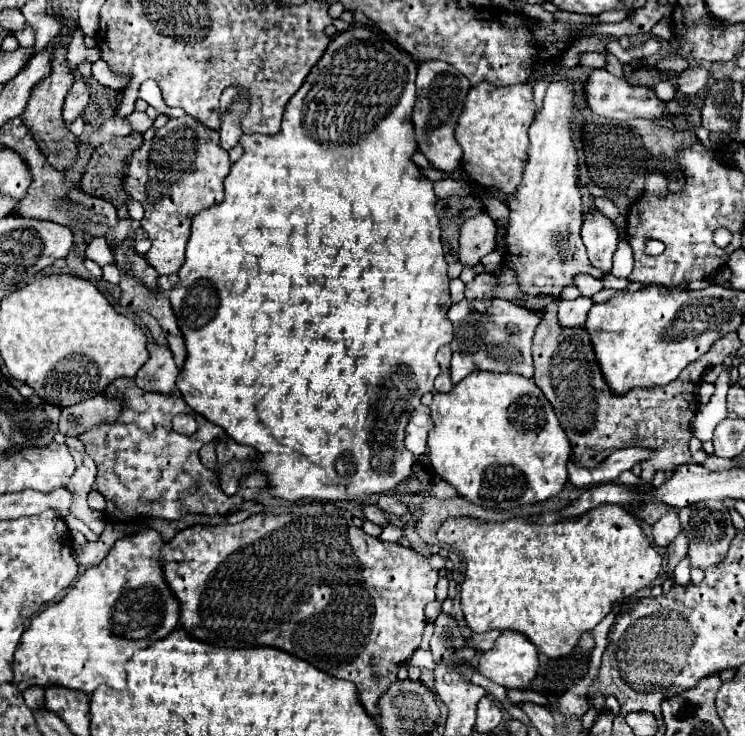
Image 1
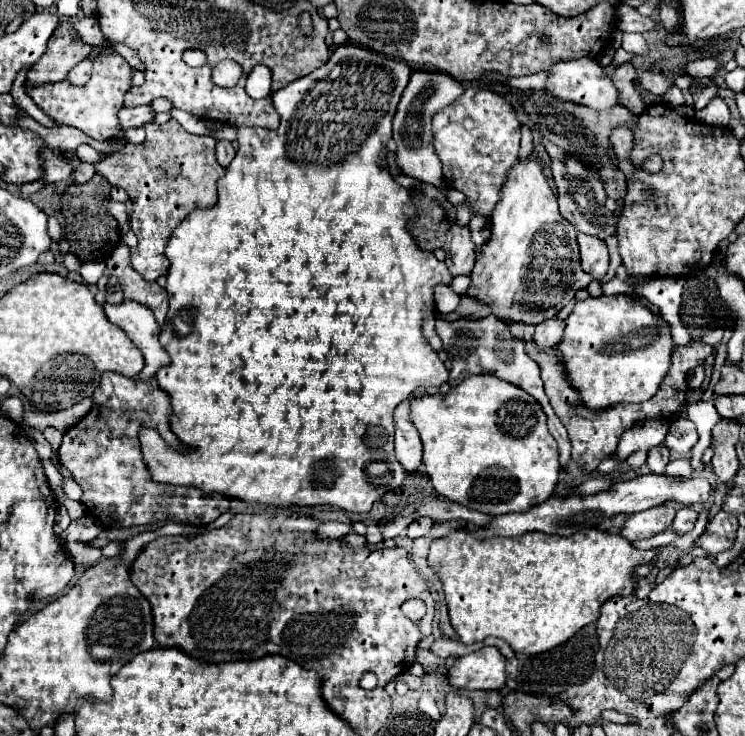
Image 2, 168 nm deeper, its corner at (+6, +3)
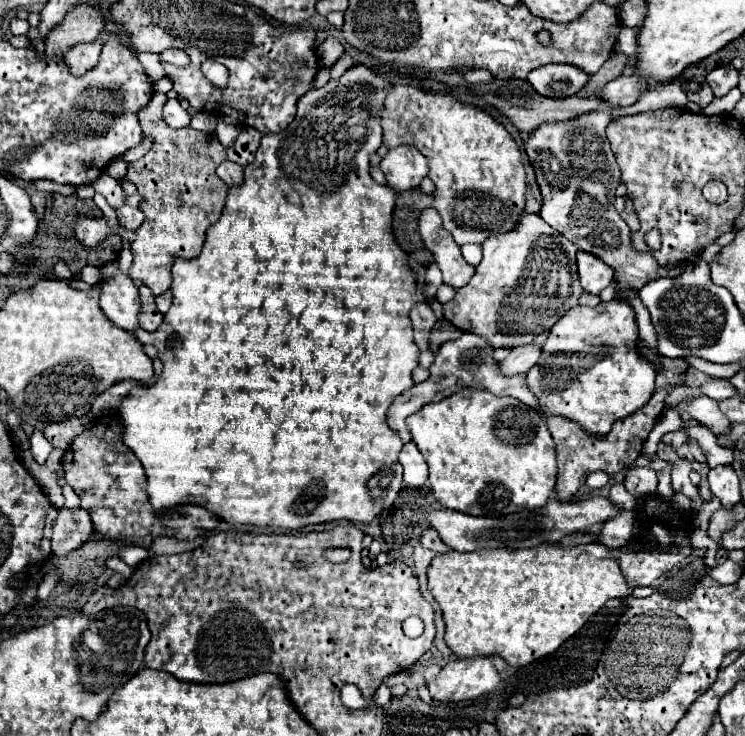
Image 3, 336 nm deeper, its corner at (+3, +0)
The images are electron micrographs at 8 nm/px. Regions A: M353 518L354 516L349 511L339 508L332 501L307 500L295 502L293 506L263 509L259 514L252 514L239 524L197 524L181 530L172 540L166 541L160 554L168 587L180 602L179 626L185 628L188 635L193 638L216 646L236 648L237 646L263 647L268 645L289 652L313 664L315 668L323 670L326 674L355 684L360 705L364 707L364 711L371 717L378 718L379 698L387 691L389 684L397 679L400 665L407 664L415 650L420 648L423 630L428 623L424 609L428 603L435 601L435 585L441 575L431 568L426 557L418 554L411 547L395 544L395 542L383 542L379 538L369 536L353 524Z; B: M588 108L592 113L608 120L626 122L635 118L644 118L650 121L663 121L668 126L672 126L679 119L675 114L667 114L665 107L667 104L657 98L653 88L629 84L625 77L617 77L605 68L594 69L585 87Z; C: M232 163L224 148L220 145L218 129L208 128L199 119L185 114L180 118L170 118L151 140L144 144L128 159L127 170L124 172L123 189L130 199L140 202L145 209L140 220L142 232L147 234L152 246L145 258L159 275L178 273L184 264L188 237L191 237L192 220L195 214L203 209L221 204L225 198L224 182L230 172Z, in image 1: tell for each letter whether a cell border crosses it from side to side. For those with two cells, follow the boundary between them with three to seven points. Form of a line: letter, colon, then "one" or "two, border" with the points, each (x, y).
A: one
B: one
C: one

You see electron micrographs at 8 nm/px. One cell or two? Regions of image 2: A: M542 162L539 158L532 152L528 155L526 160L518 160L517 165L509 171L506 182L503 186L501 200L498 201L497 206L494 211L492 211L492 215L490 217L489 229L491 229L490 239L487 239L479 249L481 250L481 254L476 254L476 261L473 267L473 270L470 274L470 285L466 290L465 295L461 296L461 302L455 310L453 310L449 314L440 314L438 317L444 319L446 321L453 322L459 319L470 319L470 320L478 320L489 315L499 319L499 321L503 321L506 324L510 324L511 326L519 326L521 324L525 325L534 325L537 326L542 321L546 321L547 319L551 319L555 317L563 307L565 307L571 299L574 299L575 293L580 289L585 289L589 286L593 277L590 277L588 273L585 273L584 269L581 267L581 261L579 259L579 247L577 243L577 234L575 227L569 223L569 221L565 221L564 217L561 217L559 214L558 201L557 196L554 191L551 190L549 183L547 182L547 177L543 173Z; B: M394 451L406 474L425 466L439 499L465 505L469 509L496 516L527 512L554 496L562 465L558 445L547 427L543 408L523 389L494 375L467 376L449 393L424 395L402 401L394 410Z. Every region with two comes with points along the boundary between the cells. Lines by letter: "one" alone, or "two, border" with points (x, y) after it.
A: two, border (465, 295), (480, 300), (492, 314)
B: two, border (410, 400), (409, 418), (416, 428), (421, 441), (422, 463)

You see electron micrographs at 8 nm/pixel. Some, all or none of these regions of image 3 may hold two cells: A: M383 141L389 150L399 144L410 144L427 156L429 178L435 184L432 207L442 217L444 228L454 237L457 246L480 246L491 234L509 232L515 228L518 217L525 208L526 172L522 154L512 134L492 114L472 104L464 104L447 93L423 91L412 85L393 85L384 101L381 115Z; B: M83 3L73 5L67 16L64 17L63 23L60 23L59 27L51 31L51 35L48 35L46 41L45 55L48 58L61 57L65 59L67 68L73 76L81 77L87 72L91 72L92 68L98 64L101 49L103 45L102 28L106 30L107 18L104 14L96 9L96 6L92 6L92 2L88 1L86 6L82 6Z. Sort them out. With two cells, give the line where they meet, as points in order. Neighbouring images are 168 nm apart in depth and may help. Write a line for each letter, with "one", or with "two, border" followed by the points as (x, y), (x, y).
A: one
B: two, border (101, 38), (96, 38), (90, 42), (78, 43), (65, 54), (65, 58)

